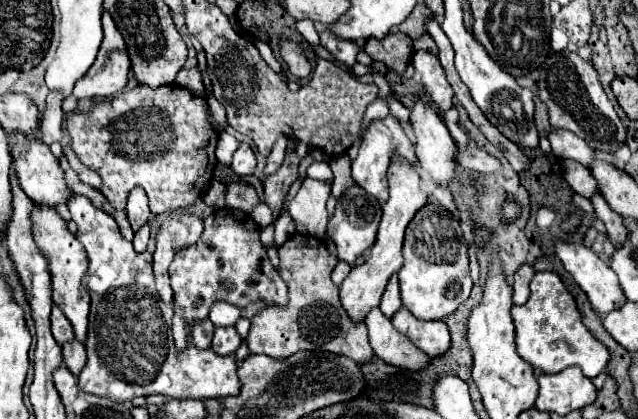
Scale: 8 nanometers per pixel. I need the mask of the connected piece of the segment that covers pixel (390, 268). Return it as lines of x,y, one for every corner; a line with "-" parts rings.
392,155
392,163
388,169
388,181
390,181
390,199
382,207
382,221
378,227
376,241
372,245
372,253
366,259
366,263
362,263
360,267
352,267
350,275
344,279
344,283
340,287
340,299
342,299
344,309
348,311
348,315
352,319
360,319
360,321
366,317
366,313
372,307
378,307
390,275
400,271
404,231
406,231
408,223
412,221
412,217
428,203
428,195
420,189
420,175
416,173
416,167
408,159
404,159
400,155

